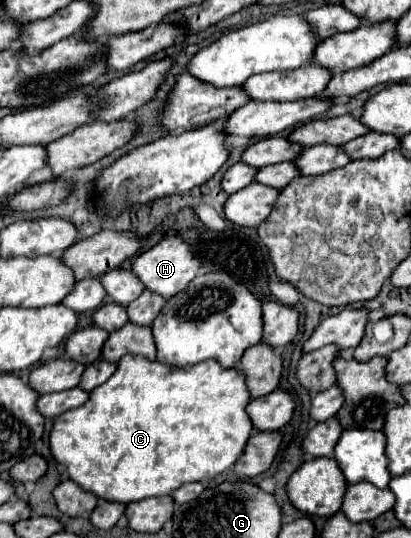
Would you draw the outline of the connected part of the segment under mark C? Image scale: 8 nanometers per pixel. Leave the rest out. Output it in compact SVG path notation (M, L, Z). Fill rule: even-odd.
M125 355L119 361L117 371L113 373L113 377L109 377L109 381L105 381L103 385L99 385L97 389L91 391L91 397L85 405L75 407L65 411L63 415L59 415L53 423L53 431L51 431L51 451L57 463L67 465L69 469L69 479L77 481L83 489L93 491L99 499L105 501L121 501L121 503L131 503L131 501L141 501L145 497L159 497L159 495L171 495L175 489L179 489L185 483L191 481L207 481L217 477L219 473L223 473L225 469L233 467L235 461L243 455L243 449L249 441L249 435L253 431L253 423L245 411L247 403L251 401L249 389L245 385L245 373L241 373L241 369L227 369L223 367L217 359L207 359L201 361L201 365L185 365L185 369L181 367L171 367L159 361L149 361L145 357L137 357L137 355Z

